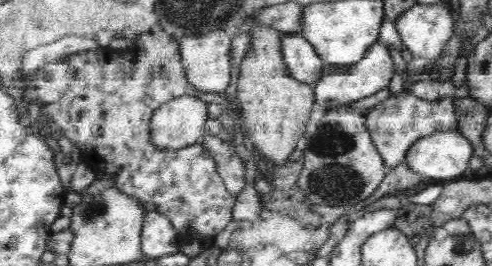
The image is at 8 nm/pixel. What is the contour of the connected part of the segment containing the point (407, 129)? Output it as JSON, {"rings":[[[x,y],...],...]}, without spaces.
{"rings":[[[412,92],[392,93],[387,99],[367,111],[368,132],[373,145],[380,152],[388,170],[403,163],[409,148],[421,137],[435,131],[458,131],[457,109],[453,98],[441,97],[429,102],[417,97]]]}

